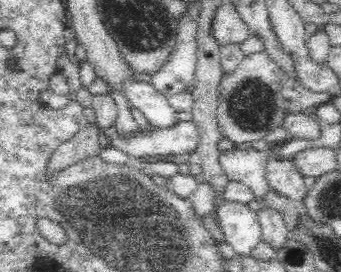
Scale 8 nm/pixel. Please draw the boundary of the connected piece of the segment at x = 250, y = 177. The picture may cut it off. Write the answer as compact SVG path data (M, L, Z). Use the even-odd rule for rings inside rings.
M248 145L220 152L219 163L229 180L247 185L255 193L255 199L261 200L269 189L266 164L270 154L270 151L259 151Z

